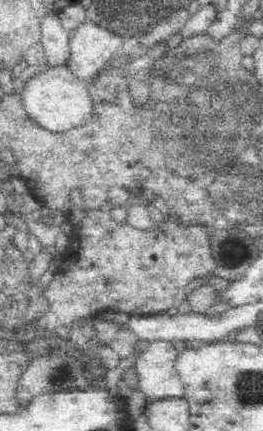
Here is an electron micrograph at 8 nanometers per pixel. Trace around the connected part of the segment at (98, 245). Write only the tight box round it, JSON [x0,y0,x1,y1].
[32,198,218,340]

